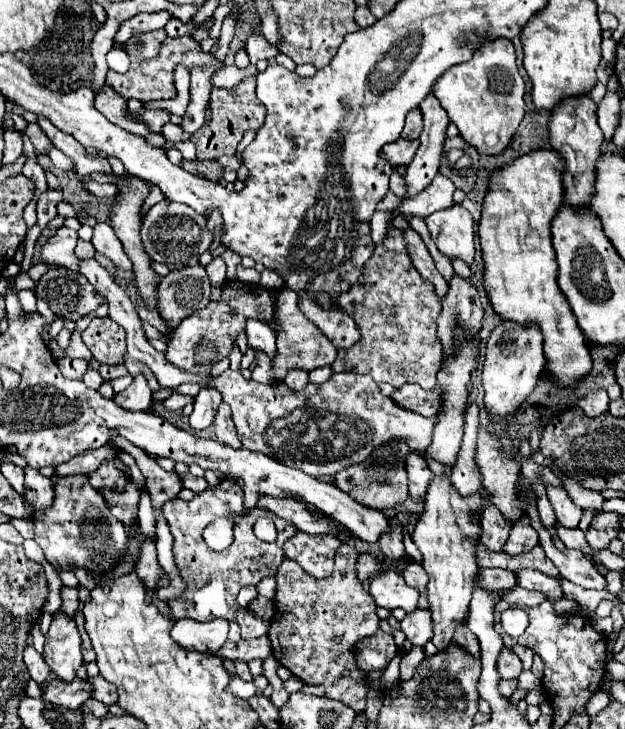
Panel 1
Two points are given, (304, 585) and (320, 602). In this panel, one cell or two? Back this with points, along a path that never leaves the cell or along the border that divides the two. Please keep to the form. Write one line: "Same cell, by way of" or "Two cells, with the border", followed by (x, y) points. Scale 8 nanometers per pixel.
Same cell, by way of (319, 592)

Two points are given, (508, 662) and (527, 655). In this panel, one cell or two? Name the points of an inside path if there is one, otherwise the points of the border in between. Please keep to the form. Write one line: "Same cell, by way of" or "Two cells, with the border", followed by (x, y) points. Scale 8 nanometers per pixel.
Two cells, with the border (511, 649), (521, 659), (523, 670)

